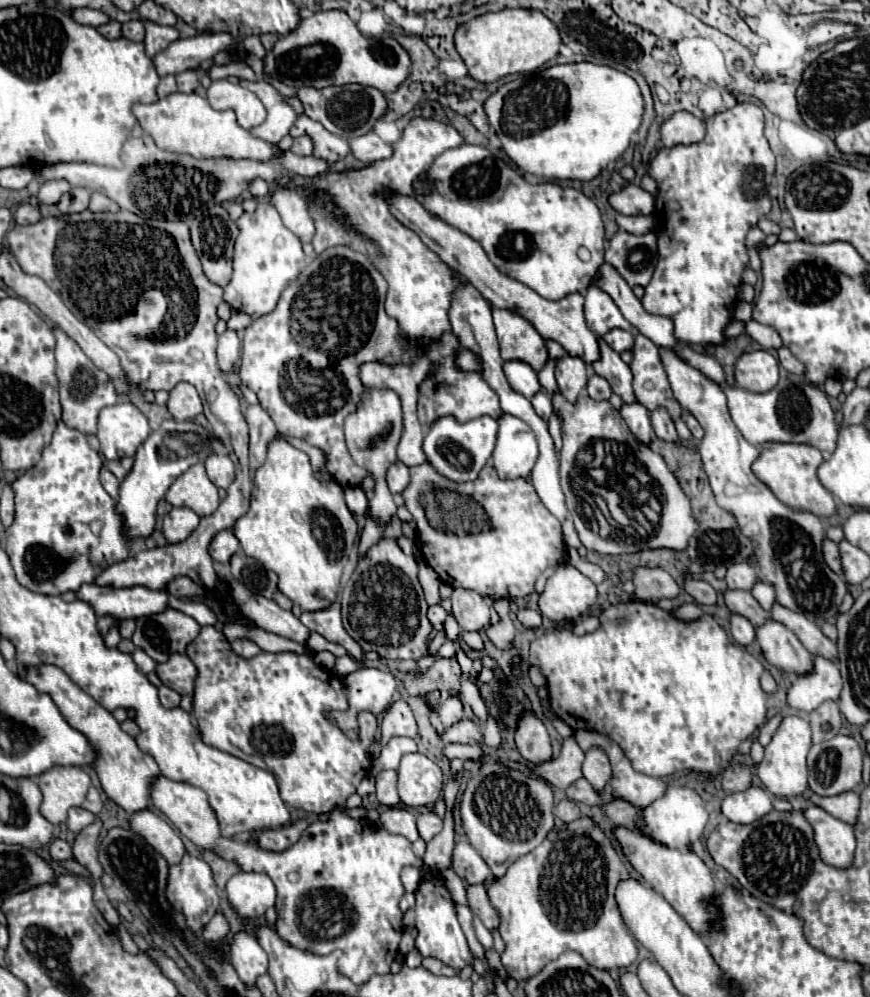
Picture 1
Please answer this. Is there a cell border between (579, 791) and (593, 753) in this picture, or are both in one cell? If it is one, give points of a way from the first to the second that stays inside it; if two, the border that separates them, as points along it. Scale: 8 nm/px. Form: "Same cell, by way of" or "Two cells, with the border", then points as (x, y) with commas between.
Two cells, with the border (582, 776), (591, 783), (593, 789), (598, 793), (603, 792), (606, 786), (608, 786)

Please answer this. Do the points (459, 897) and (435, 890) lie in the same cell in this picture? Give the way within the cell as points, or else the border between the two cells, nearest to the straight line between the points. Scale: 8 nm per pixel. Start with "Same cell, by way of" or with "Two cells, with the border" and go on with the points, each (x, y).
Two cells, with the border (436, 873), (438, 878), (440, 880), (443, 880), (443, 885), (445, 885), (447, 891), (449, 891), (451, 897), (453, 898), (453, 901), (456, 904)

